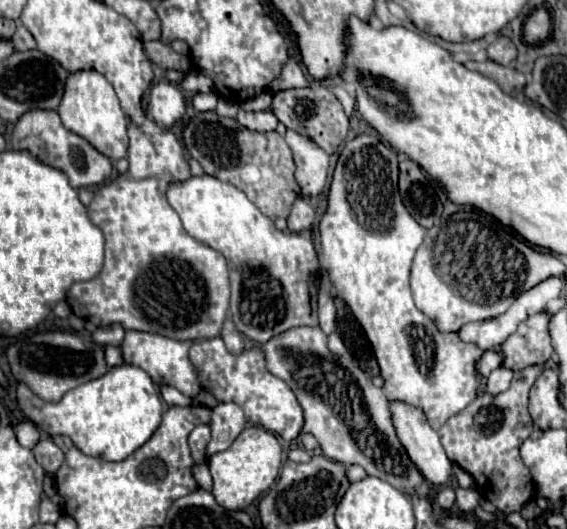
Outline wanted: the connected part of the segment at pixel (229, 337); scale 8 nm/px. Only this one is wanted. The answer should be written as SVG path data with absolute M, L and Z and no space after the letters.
M227 318L227 322L225 322L221 338L223 338L225 346L229 348L229 352L233 352L233 354L241 354L241 352L243 352L243 348L245 348L245 346L243 346L241 334L237 332L237 328L235 328L235 324L233 324L233 320L231 320L231 318Z

